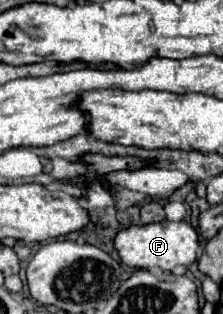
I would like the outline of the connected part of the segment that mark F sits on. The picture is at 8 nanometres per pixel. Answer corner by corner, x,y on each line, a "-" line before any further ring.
154,222
148,226
130,226
118,232
114,246
126,266
132,268
160,268
170,272
174,266
190,266
196,262
196,254
200,248
198,232
188,222

